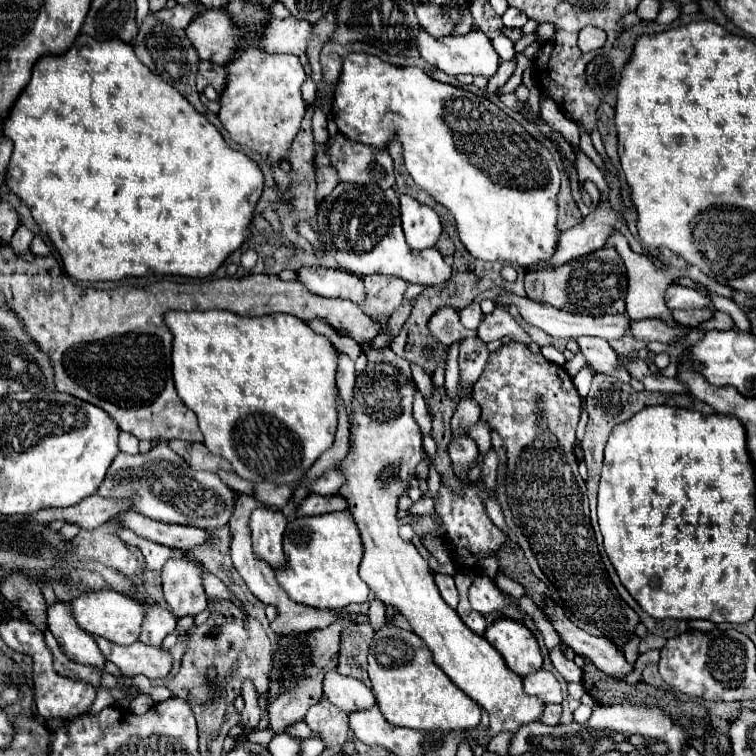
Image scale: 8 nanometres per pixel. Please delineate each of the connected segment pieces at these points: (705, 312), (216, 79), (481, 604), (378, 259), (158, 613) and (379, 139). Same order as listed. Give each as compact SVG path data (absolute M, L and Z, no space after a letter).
M690 309L690 311L672 311L674 319L686 327L698 327L702 325L704 321L710 321L712 319L712 309Z
M200 61L198 63L198 77L196 77L196 85L198 85L198 91L202 93L202 89L206 85L212 85L218 93L222 93L224 89L224 83L226 83L226 71L222 65L214 65L210 61Z
M484 575L476 577L474 583L468 589L468 599L472 609L476 609L478 613L490 613L490 611L498 611L504 605L508 605L508 599L504 599L498 591L498 587Z
M338 183L334 191L316 205L318 233L324 249L336 263L354 275L394 275L408 283L438 285L450 279L452 267L440 257L436 247L424 251L410 251L400 227L400 205L394 189L380 189L378 185Z
M154 603L154 605L150 605L150 609L146 613L140 641L146 645L160 647L162 641L166 639L166 635L170 635L174 631L174 627L176 627L176 617L168 609Z
M350 53L342 65L342 75L338 79L338 85L334 89L334 121L340 129L340 133L344 133L348 139L372 145L376 149L386 149L386 145L390 141L398 141L402 145L402 155L404 155L404 167L406 171L412 175L414 183L426 191L428 195L432 195L440 205L444 205L456 219L456 227L458 227L458 235L460 241L464 243L464 247L478 259L482 261L506 261L506 263L518 263L520 267L534 267L540 261L546 261L552 257L554 247L556 247L556 239L558 239L558 229L556 229L556 193L560 189L560 171L550 155L550 149L542 143L538 143L536 139L530 137L530 133L518 125L512 117L508 117L502 109L498 109L492 101L488 101L486 97L474 95L470 91L440 83L432 77L428 77L420 67L396 67L390 63L380 61L374 55L366 55L366 53Z

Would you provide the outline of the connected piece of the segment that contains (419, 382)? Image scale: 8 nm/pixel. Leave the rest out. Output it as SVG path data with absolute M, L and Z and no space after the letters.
M410 362L412 378L425 399L429 399L432 393L432 378L427 375L418 365Z

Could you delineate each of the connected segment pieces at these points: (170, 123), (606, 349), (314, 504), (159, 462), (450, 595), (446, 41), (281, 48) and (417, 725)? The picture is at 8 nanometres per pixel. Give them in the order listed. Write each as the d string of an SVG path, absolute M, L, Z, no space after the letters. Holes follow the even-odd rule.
M78 35L76 41L74 41L74 45L68 49L68 53L64 53L64 55L44 55L42 59L38 59L38 63L36 63L34 69L32 69L32 79L30 79L30 83L24 87L24 91L18 95L18 99L16 99L14 105L10 107L8 117L2 119L2 135L14 143L10 167L20 167L22 173L24 173L22 181L20 181L20 183L12 183L10 191L16 193L16 195L20 197L20 201L30 207L32 217L34 217L34 221L36 221L38 227L40 227L40 233L42 233L44 237L52 239L54 249L56 249L58 255L62 257L62 263L64 263L64 267L66 267L66 273L68 273L72 279L78 279L78 281L118 281L118 279L122 279L122 277L130 277L130 275L138 275L138 277L142 277L142 275L208 277L208 275L212 275L212 273L222 265L222 261L224 261L232 251L236 251L236 249L242 245L242 241L246 239L246 227L248 227L248 223L250 223L250 219L252 219L254 205L256 205L256 201L258 201L258 197L260 197L260 193L262 193L262 185L264 185L264 179L262 179L262 173L260 173L258 165L256 165L252 159L248 159L242 151L230 149L230 147L224 143L224 139L222 139L222 135L218 133L218 129L216 129L204 115L200 115L194 107L190 107L188 101L186 101L174 87L166 85L158 75L154 75L150 69L146 69L146 65L142 65L142 63L138 61L138 57L134 55L134 49L130 49L130 43L126 43L126 41L96 41L96 39L92 39L92 37Z
M580 337L576 339L580 351L586 357L586 363L596 371L604 375L612 375L620 379L622 383L630 383L628 371L618 363L614 349L608 345L606 339L602 337Z
M308 495L296 505L296 517L310 517L310 515L322 515L332 511L346 509L346 501L342 501L340 495Z
M156 439L148 453L128 455L120 453L98 489L102 497L136 499L138 513L176 525L194 525L206 531L218 529L230 521L234 507L234 491L228 489L216 473L194 471L178 453L174 453L166 441ZM120 481L120 483L114 483Z
M434 573L434 581L436 581L436 587L438 587L442 599L450 607L456 607L458 605L458 593L456 593L456 585L454 585L454 577L444 575L444 573Z
M418 29L418 53L436 69L448 73L448 75L460 75L460 73L468 73L468 75L484 75L484 77L492 77L498 71L498 53L494 51L490 39L482 33L482 31L472 31L468 35L462 37L432 37L430 33L426 33L426 29Z
M274 17L266 27L260 47L270 53L292 53L300 57L304 55L310 33L312 33L312 27L308 25L308 21L300 21L296 17L290 17L290 19Z
M382 627L376 631L368 651L368 677L376 703L388 723L408 727L420 733L466 731L480 723L480 707L462 693L450 677L432 661L426 643L412 631Z

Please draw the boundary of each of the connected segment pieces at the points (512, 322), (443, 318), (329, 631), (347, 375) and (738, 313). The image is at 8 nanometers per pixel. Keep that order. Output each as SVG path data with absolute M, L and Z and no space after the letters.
M496 307L494 313L482 317L482 321L478 325L478 337L486 343L502 339L502 337L510 337L524 345L532 343L530 335L516 323L516 319L504 307Z
M448 305L436 309L436 313L428 321L428 329L430 329L432 337L436 337L444 345L444 352L454 341L477 336L477 330L464 329L460 325L458 313Z
M340 619L324 629L314 629L308 633L290 633L278 637L278 649L272 655L270 669L270 689L268 689L268 731L284 733L286 727L304 719L306 711L320 701L322 681L328 671L338 669L338 649L342 629L356 625L356 621Z
M338 353L338 371L336 371L336 385L342 393L342 399L346 403L346 409L348 413L352 415L352 407L350 407L350 399L352 399L352 391L354 391L354 379L356 379L356 373L354 373L354 361L346 355L346 353Z
M708 292L708 294L712 299L712 303L714 303L714 307L716 307L718 311L726 311L726 313L734 319L734 323L736 323L736 327L738 327L738 329L750 331L750 323L748 323L748 319L746 319L744 311L742 311L742 309L740 309L734 301L730 298L719 296L715 293Z

